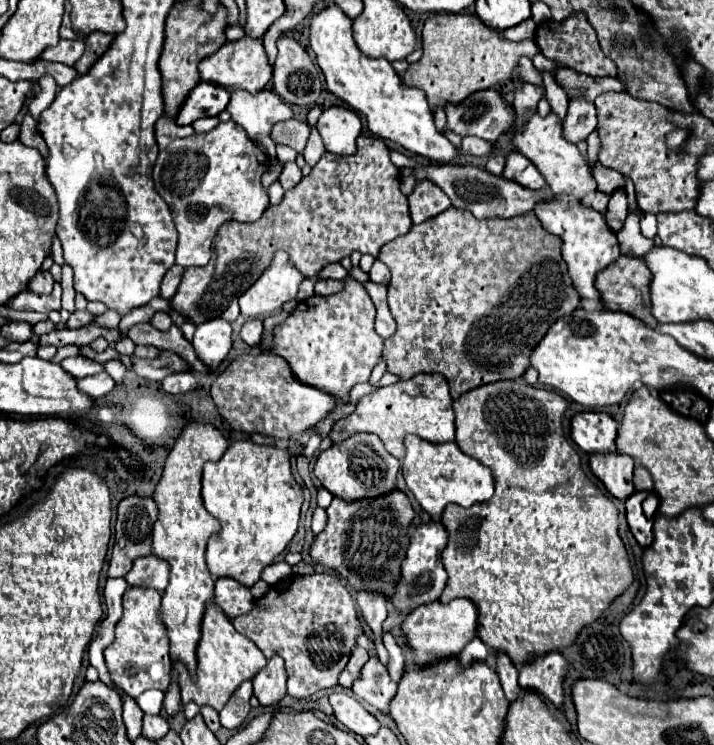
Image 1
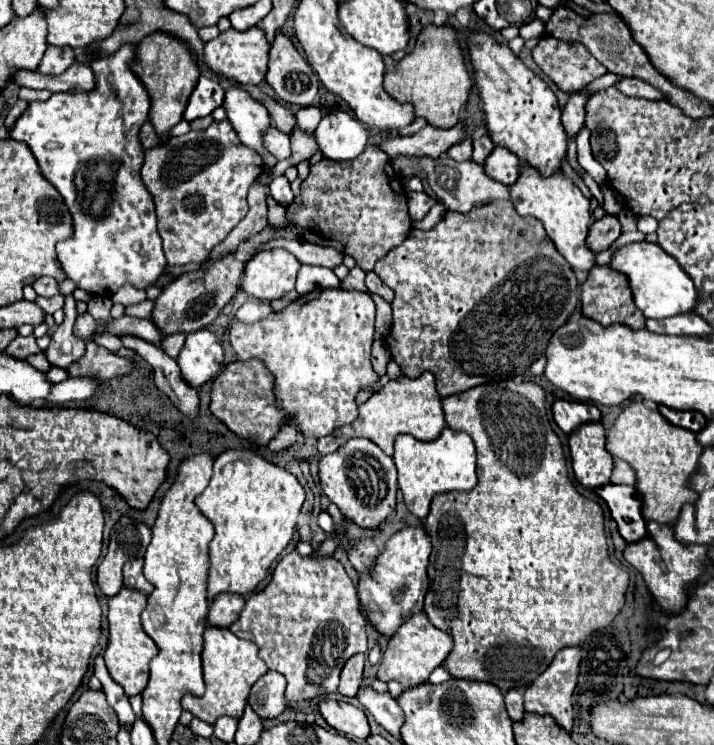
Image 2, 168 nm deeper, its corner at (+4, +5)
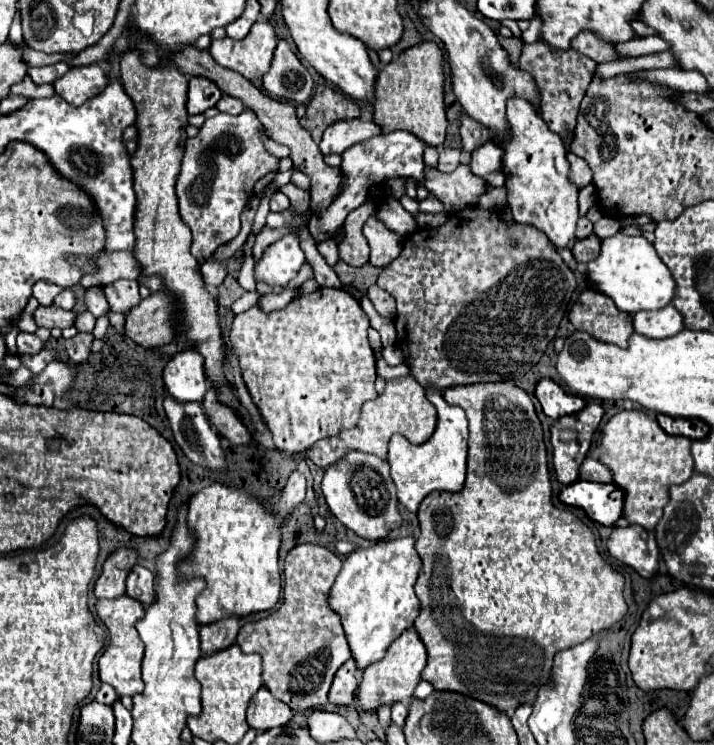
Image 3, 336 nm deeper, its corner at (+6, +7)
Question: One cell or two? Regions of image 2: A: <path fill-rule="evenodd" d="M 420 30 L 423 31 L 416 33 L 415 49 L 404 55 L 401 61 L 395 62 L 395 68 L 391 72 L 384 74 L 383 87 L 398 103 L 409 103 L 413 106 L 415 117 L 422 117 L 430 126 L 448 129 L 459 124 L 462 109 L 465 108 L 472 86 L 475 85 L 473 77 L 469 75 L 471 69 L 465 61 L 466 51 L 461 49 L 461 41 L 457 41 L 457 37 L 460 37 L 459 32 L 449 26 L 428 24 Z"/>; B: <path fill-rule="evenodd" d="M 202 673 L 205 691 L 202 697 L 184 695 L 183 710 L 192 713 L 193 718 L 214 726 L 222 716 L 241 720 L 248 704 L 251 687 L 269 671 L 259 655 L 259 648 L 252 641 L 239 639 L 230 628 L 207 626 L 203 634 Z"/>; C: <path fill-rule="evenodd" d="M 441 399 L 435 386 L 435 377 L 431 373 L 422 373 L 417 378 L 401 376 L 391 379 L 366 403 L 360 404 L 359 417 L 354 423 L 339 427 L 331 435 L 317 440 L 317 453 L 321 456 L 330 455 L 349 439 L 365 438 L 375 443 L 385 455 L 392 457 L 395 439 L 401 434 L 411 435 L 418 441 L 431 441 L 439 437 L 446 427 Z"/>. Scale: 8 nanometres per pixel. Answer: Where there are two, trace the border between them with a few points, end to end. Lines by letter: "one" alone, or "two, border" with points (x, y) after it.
A: one
B: one
C: one

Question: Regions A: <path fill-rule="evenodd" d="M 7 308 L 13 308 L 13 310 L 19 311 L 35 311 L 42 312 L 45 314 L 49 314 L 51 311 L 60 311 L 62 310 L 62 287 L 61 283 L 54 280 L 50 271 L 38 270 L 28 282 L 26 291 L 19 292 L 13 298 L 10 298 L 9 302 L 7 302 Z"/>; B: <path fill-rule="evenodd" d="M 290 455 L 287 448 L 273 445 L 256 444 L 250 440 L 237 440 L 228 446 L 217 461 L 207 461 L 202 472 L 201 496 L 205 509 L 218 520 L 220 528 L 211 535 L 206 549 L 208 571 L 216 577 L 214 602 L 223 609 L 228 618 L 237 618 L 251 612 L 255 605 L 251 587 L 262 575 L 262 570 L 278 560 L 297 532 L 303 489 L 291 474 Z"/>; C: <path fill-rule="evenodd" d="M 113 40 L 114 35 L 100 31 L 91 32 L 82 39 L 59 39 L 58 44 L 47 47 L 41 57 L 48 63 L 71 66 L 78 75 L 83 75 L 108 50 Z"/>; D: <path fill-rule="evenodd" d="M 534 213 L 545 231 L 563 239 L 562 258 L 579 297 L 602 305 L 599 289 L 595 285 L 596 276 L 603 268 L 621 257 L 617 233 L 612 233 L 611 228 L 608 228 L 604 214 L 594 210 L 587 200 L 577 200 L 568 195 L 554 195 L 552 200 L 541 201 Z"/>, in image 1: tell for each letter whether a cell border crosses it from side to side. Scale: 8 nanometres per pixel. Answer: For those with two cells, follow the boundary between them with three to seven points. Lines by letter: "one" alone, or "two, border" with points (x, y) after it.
A: two, border (55, 280), (52, 290), (48, 294), (26, 291)
B: two, border (216, 579), (219, 576), (226, 575), (249, 587)
C: two, border (83, 38), (84, 49), (73, 66)
D: one

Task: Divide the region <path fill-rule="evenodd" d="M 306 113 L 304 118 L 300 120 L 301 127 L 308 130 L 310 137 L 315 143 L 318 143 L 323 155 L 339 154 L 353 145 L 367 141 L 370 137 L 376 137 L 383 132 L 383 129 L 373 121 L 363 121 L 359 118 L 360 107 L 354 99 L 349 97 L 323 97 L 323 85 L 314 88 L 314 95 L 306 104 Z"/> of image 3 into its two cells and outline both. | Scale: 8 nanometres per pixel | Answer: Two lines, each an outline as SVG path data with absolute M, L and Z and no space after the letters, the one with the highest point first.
M319 84L306 107L305 116L300 120L301 127L308 130L315 143L319 143L325 128L333 122L359 118L361 105L346 96L323 97L323 85Z
M361 118L344 119L325 128L318 147L323 155L341 155L347 149L353 148L353 145L376 137L381 132L383 129L376 122L363 121Z

